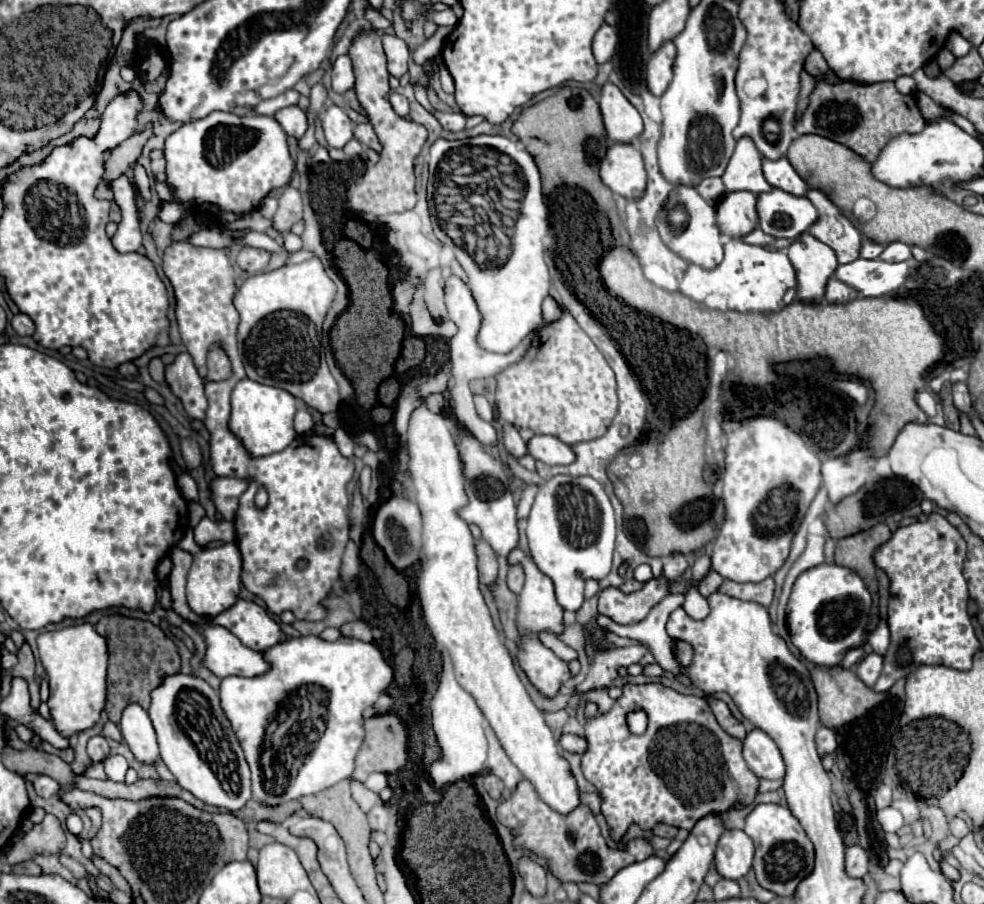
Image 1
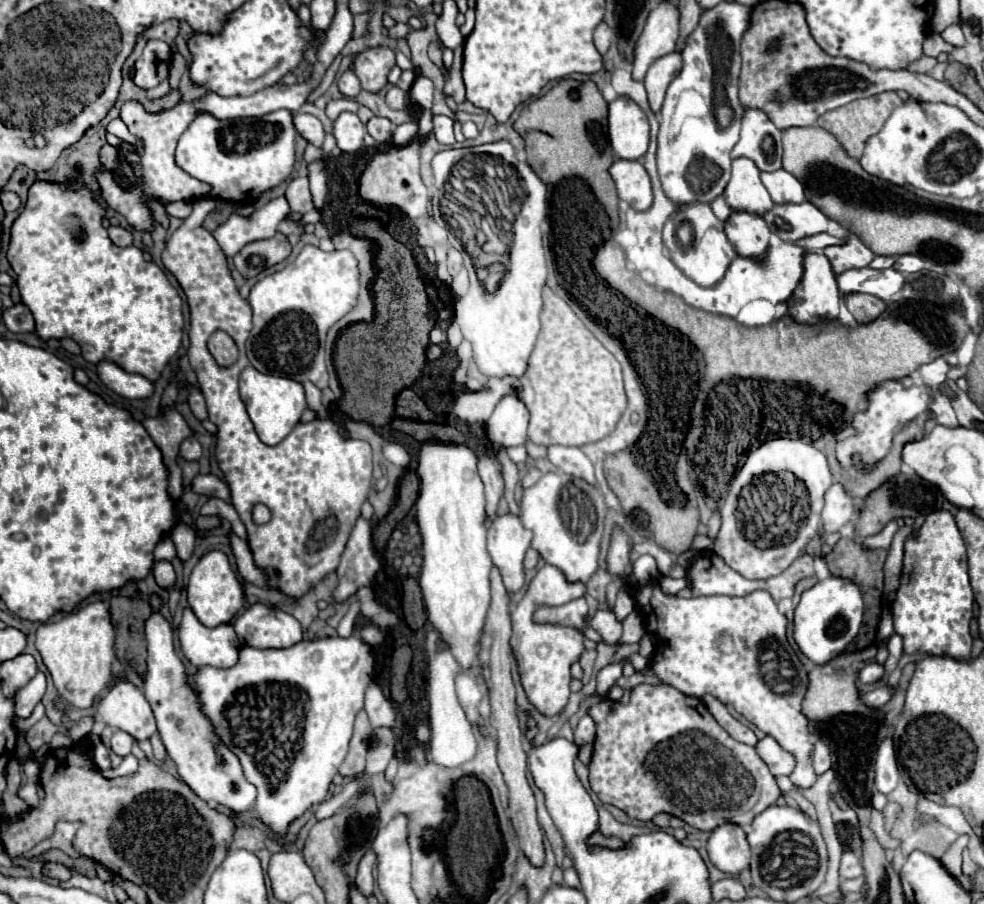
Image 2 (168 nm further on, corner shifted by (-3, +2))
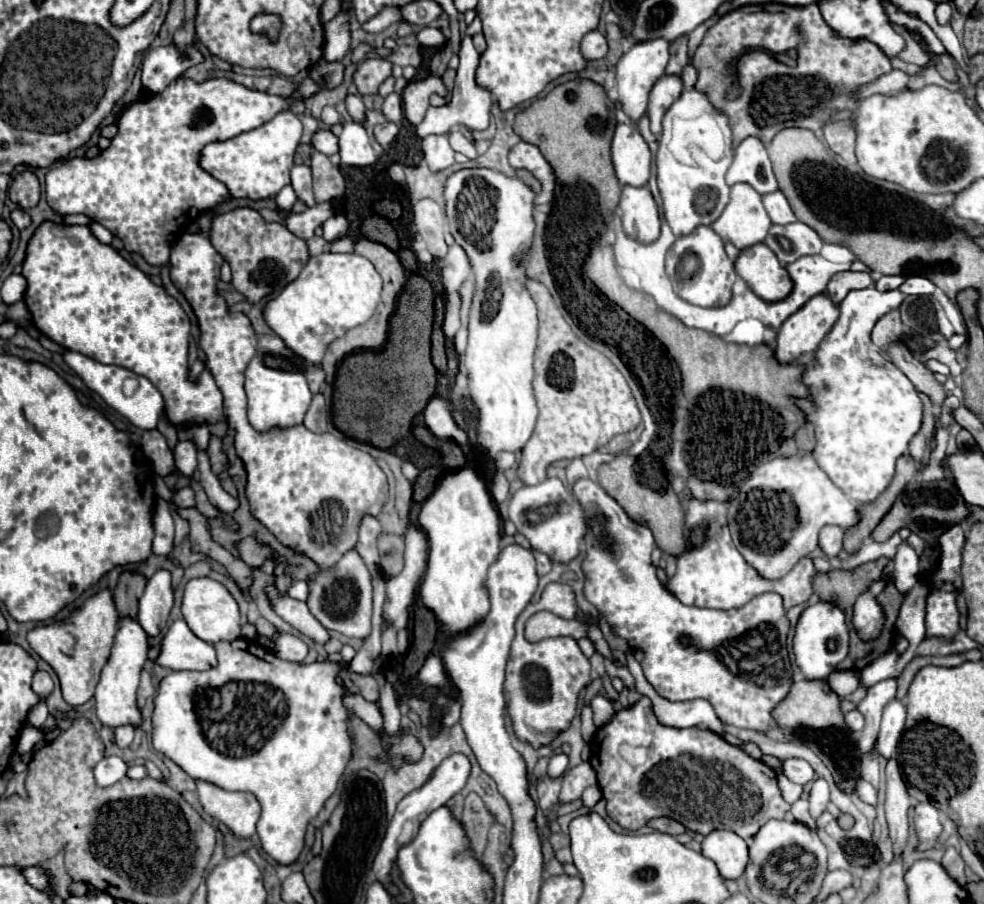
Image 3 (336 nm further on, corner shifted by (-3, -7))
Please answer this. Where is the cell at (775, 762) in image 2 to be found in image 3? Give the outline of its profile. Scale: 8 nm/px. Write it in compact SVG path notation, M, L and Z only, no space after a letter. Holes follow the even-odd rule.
M799 758L783 760L781 762L781 772L791 782L797 782L797 784L807 784L807 782L813 780L813 768L805 760L799 760Z

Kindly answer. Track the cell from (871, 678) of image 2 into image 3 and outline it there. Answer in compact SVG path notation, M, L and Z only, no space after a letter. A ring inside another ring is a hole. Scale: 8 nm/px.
M883 680L883 682L877 682L875 686L867 688L865 698L859 702L857 710L865 716L865 730L859 738L861 752L871 750L871 746L879 734L881 712L895 698L895 690L897 690L897 680Z

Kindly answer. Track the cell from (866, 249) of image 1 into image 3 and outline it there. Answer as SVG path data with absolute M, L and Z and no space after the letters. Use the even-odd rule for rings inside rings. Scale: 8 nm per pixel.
M881 276L877 282L875 282L875 288L877 290L893 290L893 288L899 288L903 284L903 276Z

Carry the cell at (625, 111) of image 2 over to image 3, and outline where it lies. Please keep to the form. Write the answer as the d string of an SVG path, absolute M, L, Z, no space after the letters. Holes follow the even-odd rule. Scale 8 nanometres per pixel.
M619 122L615 128L611 158L621 184L645 186L651 174L651 152L645 138L629 122Z

